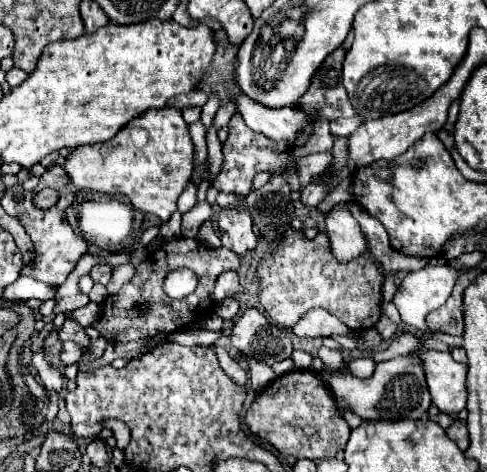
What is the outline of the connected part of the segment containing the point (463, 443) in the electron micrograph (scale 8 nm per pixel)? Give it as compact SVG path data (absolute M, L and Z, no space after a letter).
M456 420L456 422L446 430L446 434L450 436L450 440L454 440L454 442L458 444L458 448L460 448L462 452L468 448L470 440L468 440L468 430L466 430L466 422L464 422L464 420Z

